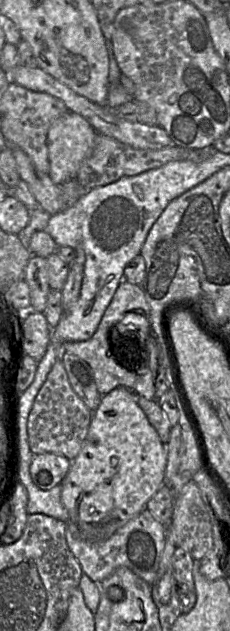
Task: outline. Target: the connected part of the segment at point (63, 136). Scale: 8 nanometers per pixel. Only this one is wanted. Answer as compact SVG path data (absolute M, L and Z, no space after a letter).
M67 111L51 124L47 133L49 177L61 185L76 179L84 160L91 154L97 132L81 115Z

